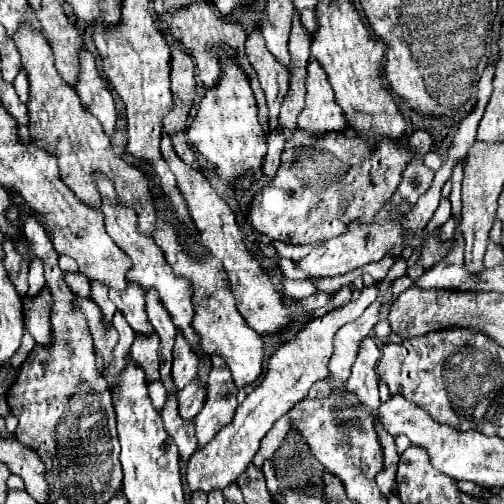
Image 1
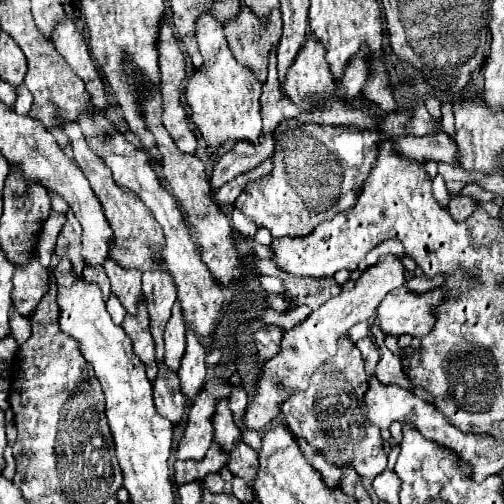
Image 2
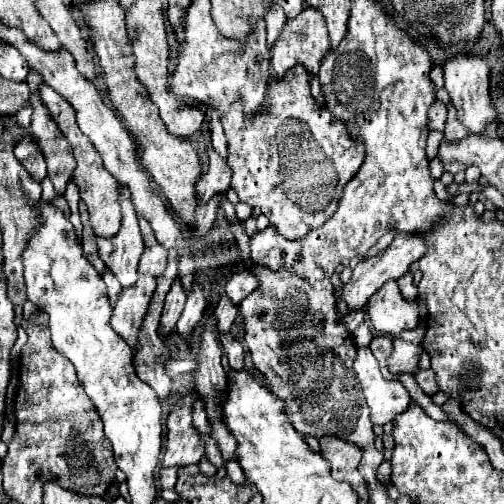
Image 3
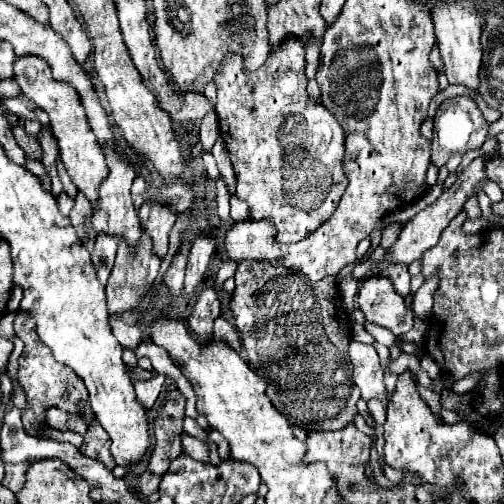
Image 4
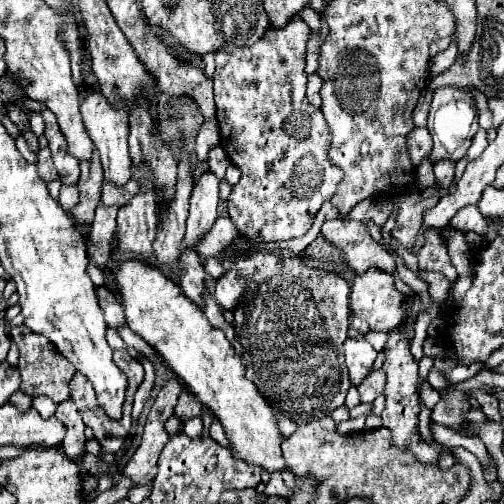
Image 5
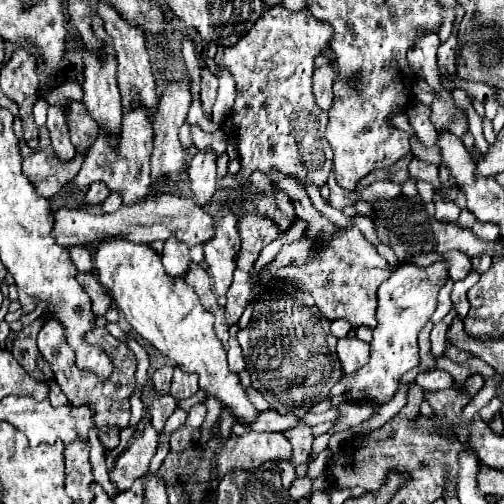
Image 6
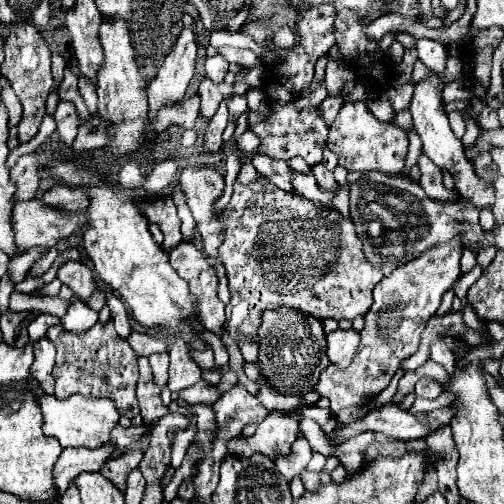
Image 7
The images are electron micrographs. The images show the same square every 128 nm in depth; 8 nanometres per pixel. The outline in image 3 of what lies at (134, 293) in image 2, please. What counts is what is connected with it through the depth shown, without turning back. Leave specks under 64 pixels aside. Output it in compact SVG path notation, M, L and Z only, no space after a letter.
M120 188L120 206L124 208L124 224L116 238L112 240L96 240L98 254L104 260L106 268L116 274L122 288L136 286L138 280L138 260L144 250L140 226L136 214L132 212L132 204L128 200L128 192Z

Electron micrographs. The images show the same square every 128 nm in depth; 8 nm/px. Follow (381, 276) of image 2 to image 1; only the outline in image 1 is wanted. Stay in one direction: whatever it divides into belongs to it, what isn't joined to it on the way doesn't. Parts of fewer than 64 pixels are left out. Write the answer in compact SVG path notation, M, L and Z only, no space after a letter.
M376 286L362 288L358 300L350 300L344 308L332 310L312 322L308 322L302 330L294 334L294 338L282 344L274 356L268 360L268 372L264 380L246 396L246 400L236 408L236 416L228 426L224 426L204 448L200 448L188 462L186 482L190 490L210 492L210 490L224 490L226 486L234 484L238 476L248 468L262 438L274 426L274 422L284 416L294 404L298 404L314 382L328 376L328 362L334 354L334 336L336 332L356 320L370 304L376 300Z

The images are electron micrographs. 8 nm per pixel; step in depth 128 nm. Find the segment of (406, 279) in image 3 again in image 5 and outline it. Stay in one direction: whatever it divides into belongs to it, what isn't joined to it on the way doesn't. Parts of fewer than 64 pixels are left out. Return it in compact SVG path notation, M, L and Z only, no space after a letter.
M330 220L322 226L324 236L336 244L336 248L344 248L348 266L354 272L366 272L366 268L386 270L390 274L396 272L396 262L392 254L388 254L368 232L368 228L362 222L356 220Z

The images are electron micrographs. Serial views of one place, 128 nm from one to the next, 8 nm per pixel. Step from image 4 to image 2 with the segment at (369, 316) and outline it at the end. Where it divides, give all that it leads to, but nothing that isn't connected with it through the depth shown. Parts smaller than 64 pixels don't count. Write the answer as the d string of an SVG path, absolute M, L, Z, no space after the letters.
M400 286L388 292L376 312L382 332L394 336L426 336L436 322L434 310L440 300L444 300L444 290L440 288L424 294L414 294L408 286Z

